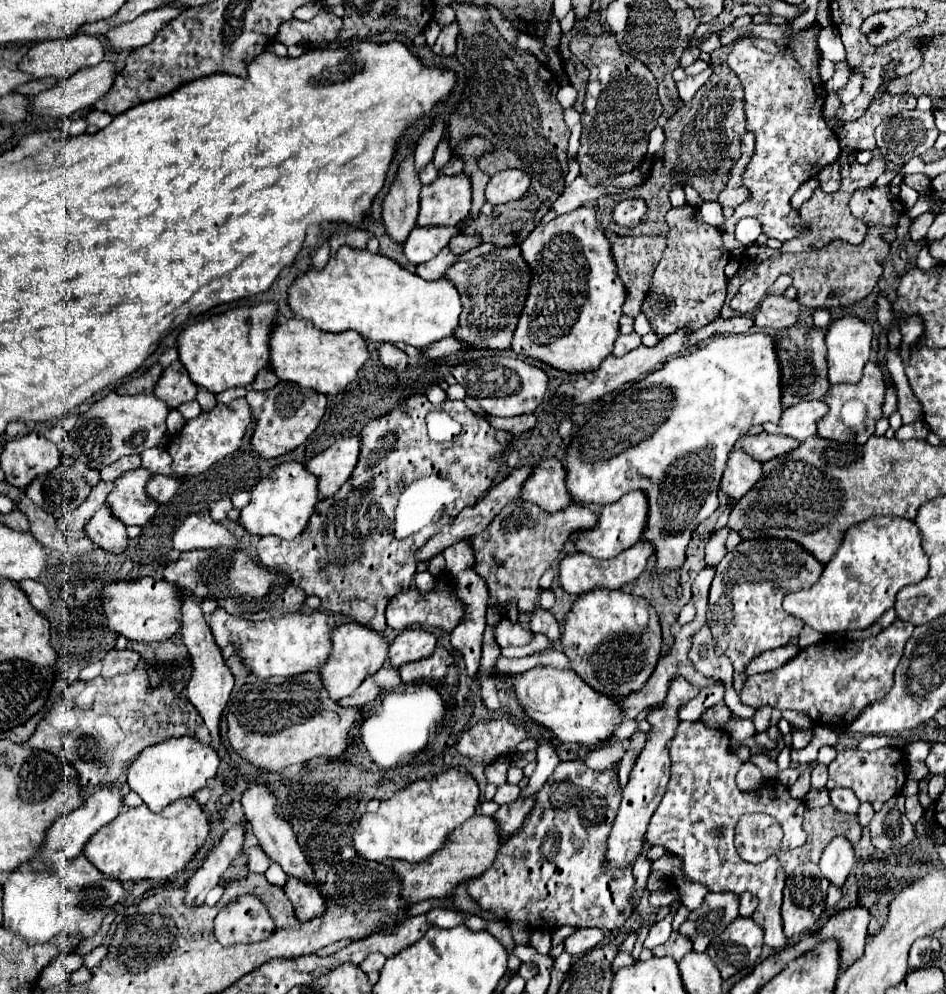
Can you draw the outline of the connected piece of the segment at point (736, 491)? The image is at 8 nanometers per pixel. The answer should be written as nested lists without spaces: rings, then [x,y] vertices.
[[[734,448],[728,458],[720,488],[734,500],[742,498],[762,476],[762,464],[752,460],[742,448]]]

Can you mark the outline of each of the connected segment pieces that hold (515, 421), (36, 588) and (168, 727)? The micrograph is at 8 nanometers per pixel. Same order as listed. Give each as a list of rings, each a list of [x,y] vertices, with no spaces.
[[[524,414],[524,416],[514,416],[514,418],[494,418],[494,416],[486,416],[488,424],[494,428],[494,430],[506,430],[514,436],[530,430],[536,426],[536,418],[534,414]]]
[[[22,580],[18,582],[20,590],[28,596],[30,604],[38,610],[38,612],[46,612],[48,606],[52,606],[52,596],[48,592],[48,588],[36,580]]]
[[[140,660],[130,674],[110,680],[98,676],[90,682],[78,680],[70,684],[64,694],[44,712],[42,722],[38,722],[26,746],[50,752],[60,760],[66,760],[66,764],[74,764],[78,784],[82,792],[88,794],[88,788],[92,790],[114,784],[144,748],[168,738],[194,736],[196,728],[202,724],[198,710],[184,694],[174,696],[168,682],[156,690],[150,690],[150,670],[152,664]]]

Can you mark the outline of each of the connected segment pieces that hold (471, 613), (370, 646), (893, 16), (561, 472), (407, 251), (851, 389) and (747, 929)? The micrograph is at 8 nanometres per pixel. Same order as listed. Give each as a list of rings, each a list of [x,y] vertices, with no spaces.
[[[462,570],[456,578],[454,578],[454,590],[456,590],[456,596],[458,600],[462,600],[462,608],[464,608],[464,614],[462,614],[462,620],[458,624],[458,628],[454,628],[454,632],[450,634],[452,638],[452,646],[454,650],[462,652],[464,656],[464,664],[466,664],[466,672],[470,678],[478,676],[478,666],[480,666],[480,657],[482,654],[482,639],[483,633],[486,628],[486,611],[488,608],[488,588],[486,588],[486,582],[472,570]]]
[[[354,622],[334,628],[330,634],[330,640],[332,640],[332,652],[318,674],[322,676],[322,682],[326,684],[328,696],[332,700],[342,700],[342,698],[350,696],[362,684],[362,680],[366,676],[370,676],[382,668],[382,664],[388,658],[388,640],[384,634],[378,634],[370,628],[366,628],[362,624],[354,624]]]
[[[890,9],[868,16],[866,22],[862,24],[862,32],[868,36],[870,42],[876,42],[876,46],[882,46],[884,42],[890,42],[896,36],[900,36],[906,28],[912,28],[912,26],[924,22],[925,19],[926,14],[922,10]]]
[[[546,458],[540,460],[528,480],[522,486],[520,500],[538,504],[544,512],[558,512],[570,506],[570,496],[566,492],[566,470],[560,460]]]
[[[468,220],[460,222],[458,226],[434,226],[434,228],[420,228],[416,226],[408,240],[404,242],[404,256],[412,262],[412,264],[422,264],[428,262],[430,258],[434,258],[444,246],[448,246],[450,238],[456,236],[462,226],[466,226]]]
[[[868,360],[862,380],[858,384],[834,384],[830,392],[826,392],[824,402],[828,404],[830,410],[826,416],[822,416],[822,420],[818,420],[818,436],[828,440],[864,444],[874,434],[876,422],[882,418],[884,392],[886,384],[882,380],[880,368],[872,360]]]
[[[736,918],[708,946],[708,956],[714,960],[722,978],[730,978],[740,970],[756,966],[762,954],[762,928],[752,918]]]

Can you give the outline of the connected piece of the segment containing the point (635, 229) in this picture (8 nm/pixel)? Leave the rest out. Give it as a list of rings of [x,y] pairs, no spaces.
[[[720,46],[718,50],[710,52],[710,64],[714,66],[712,76],[704,82],[704,86],[690,102],[686,102],[674,116],[668,118],[666,126],[662,128],[666,140],[654,156],[648,180],[642,186],[624,192],[626,198],[640,198],[648,206],[648,212],[642,216],[640,224],[624,228],[624,236],[666,236],[664,216],[670,210],[668,192],[674,184],[682,186],[684,182],[690,182],[704,202],[716,200],[718,192],[726,186],[728,172],[740,156],[740,140],[746,132],[744,92],[734,72],[726,64],[730,52],[732,46]]]

